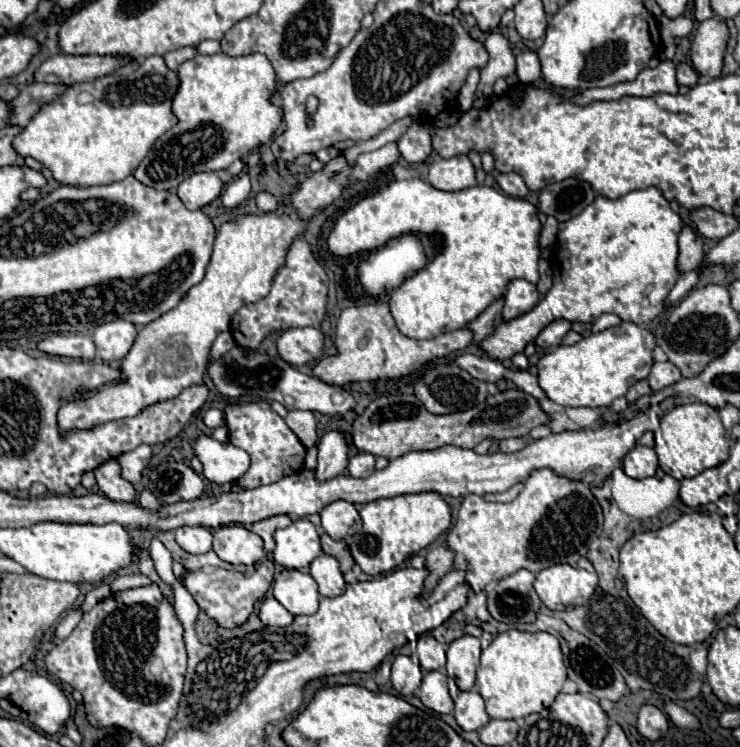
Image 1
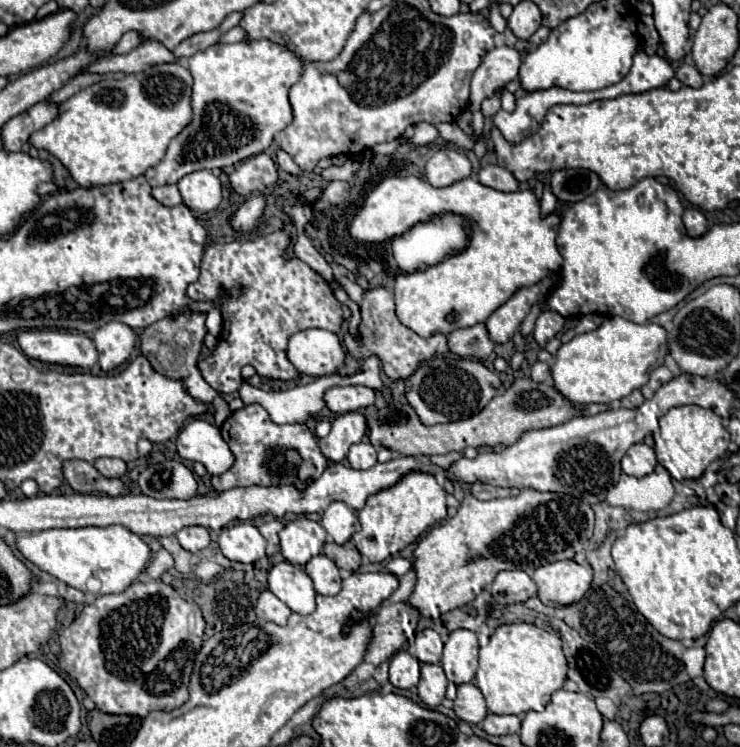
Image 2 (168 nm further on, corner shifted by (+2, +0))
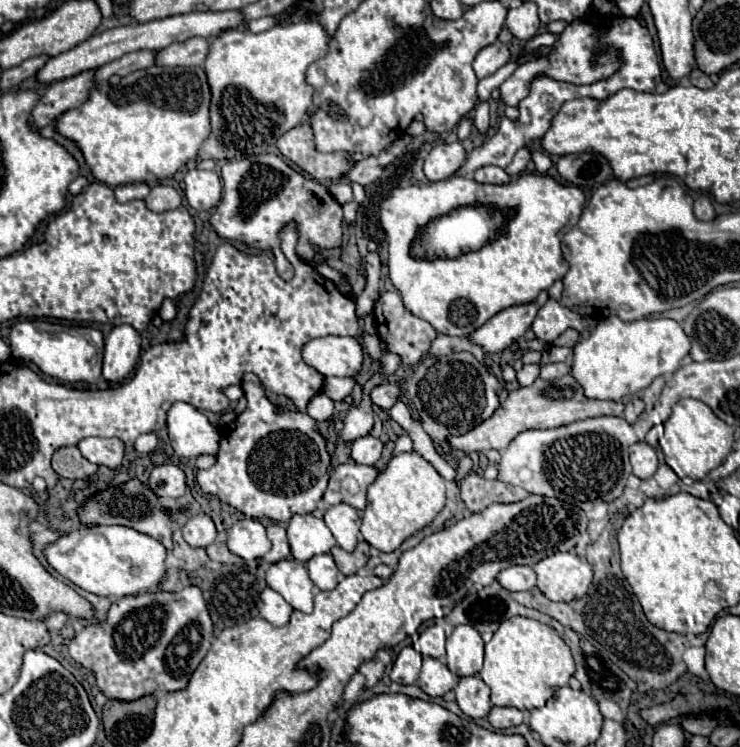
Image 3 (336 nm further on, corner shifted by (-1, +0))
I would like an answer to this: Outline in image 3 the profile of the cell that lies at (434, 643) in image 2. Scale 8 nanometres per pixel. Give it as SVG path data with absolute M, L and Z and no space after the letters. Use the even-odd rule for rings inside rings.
M439 623L429 625L421 635L419 635L413 648L421 653L423 657L435 657L443 659L445 657L445 633Z

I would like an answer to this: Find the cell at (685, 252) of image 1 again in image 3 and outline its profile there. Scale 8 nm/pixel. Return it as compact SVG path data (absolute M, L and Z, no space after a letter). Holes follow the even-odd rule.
M701 195L695 199L695 205L693 205L693 213L699 221L711 221L715 217L715 209L711 205L711 199Z

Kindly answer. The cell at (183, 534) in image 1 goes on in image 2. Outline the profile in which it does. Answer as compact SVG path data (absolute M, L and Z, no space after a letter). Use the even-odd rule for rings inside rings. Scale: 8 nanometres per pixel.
M194 525L194 527L184 527L176 533L180 545L186 549L186 551L200 551L204 547L210 545L210 533L206 527L200 527L200 525Z

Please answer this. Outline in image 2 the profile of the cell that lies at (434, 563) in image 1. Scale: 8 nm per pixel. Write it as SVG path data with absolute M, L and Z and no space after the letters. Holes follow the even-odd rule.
M408 571L402 579L400 579L400 587L392 593L392 597L378 607L376 615L374 615L374 631L372 631L372 637L370 637L370 643L366 647L366 655L364 655L364 661L366 663L372 663L372 665L380 665L384 661L388 661L406 641L410 635L414 635L416 631L416 625L418 625L418 611L416 609L410 609L406 605L406 599L410 597L414 589L414 571Z

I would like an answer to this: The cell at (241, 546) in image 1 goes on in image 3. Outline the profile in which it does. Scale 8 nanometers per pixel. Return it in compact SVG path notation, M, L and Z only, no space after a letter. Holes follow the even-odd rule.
M241 519L227 533L229 551L241 559L261 559L269 549L271 541L265 535L265 527L257 519Z

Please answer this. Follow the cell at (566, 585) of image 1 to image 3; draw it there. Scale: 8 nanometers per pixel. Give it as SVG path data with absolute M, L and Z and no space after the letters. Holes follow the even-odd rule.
M555 553L537 565L533 565L533 571L537 573L537 587L541 593L551 599L551 601L573 601L581 599L587 593L587 587L593 581L593 569L589 563L583 563L577 555L573 553Z

